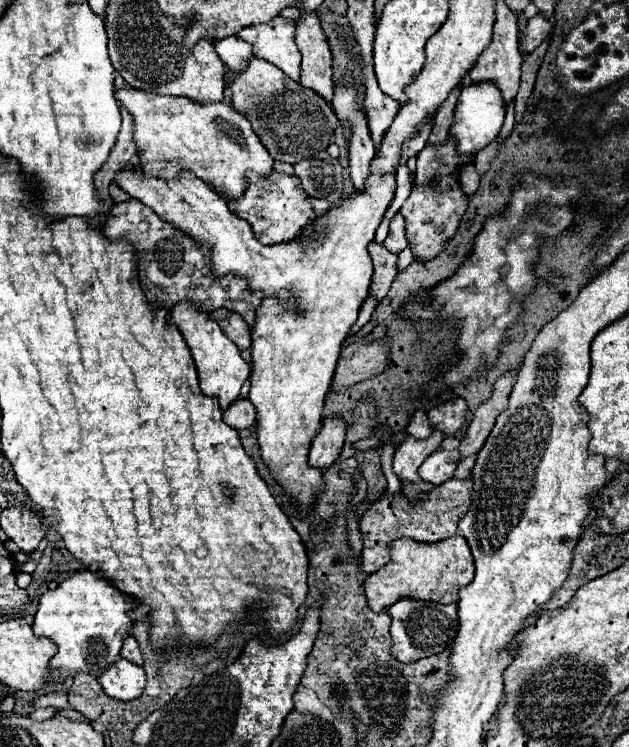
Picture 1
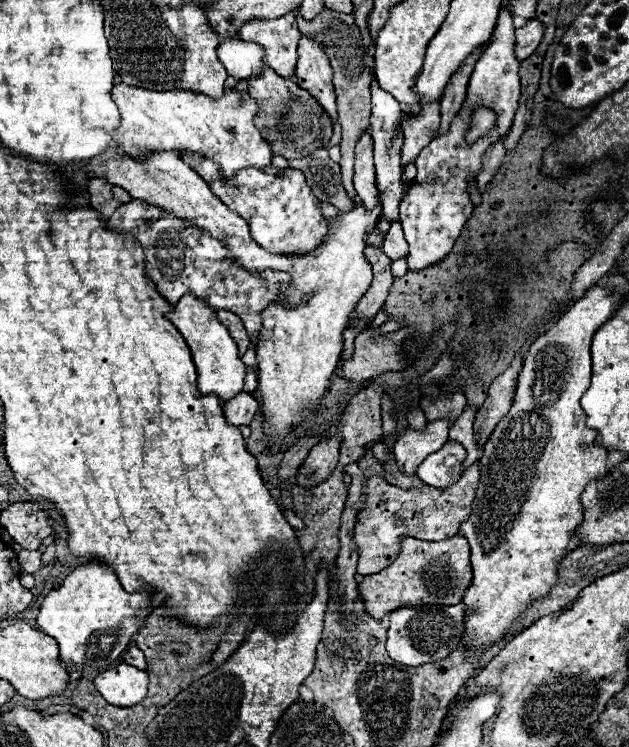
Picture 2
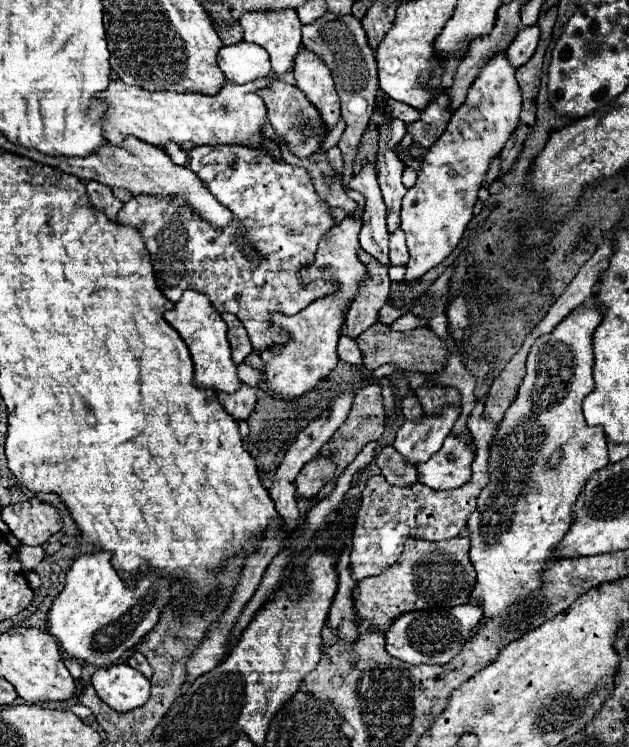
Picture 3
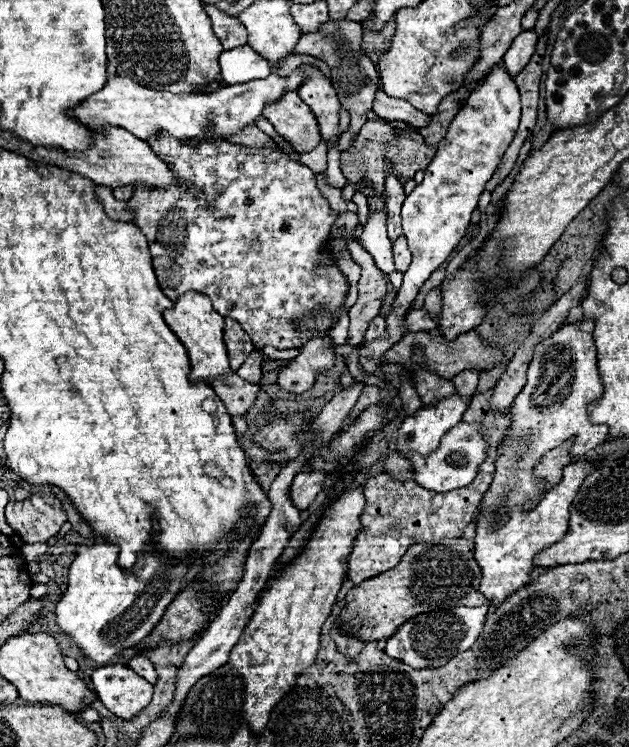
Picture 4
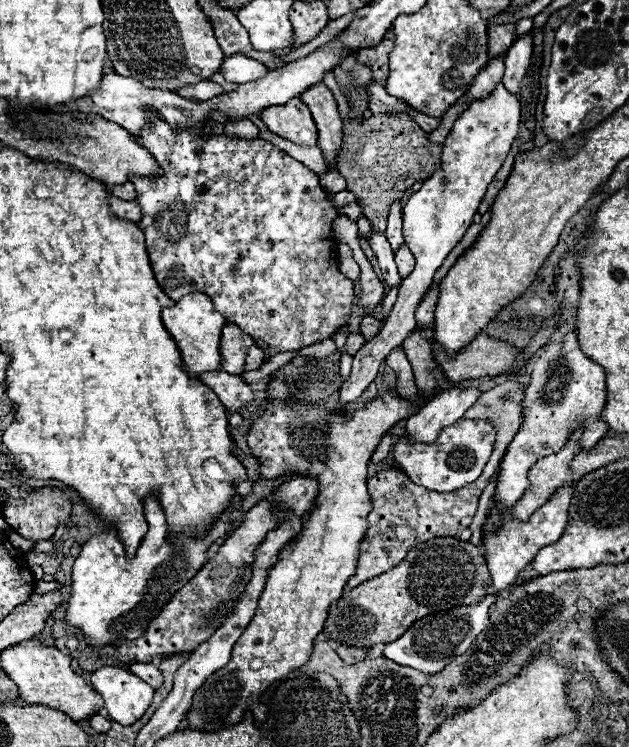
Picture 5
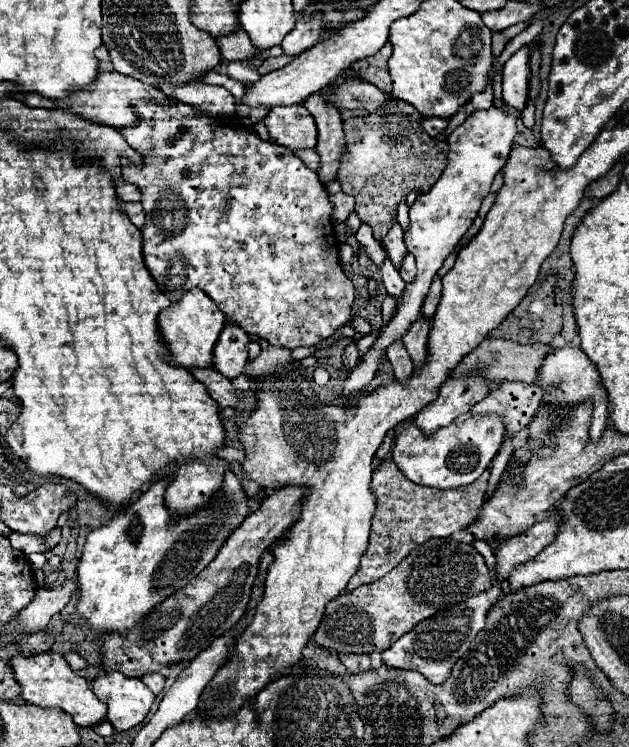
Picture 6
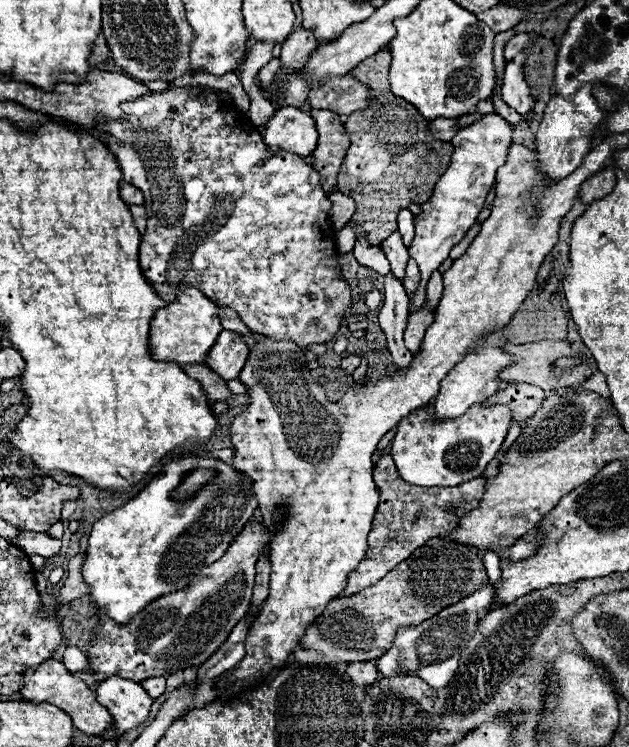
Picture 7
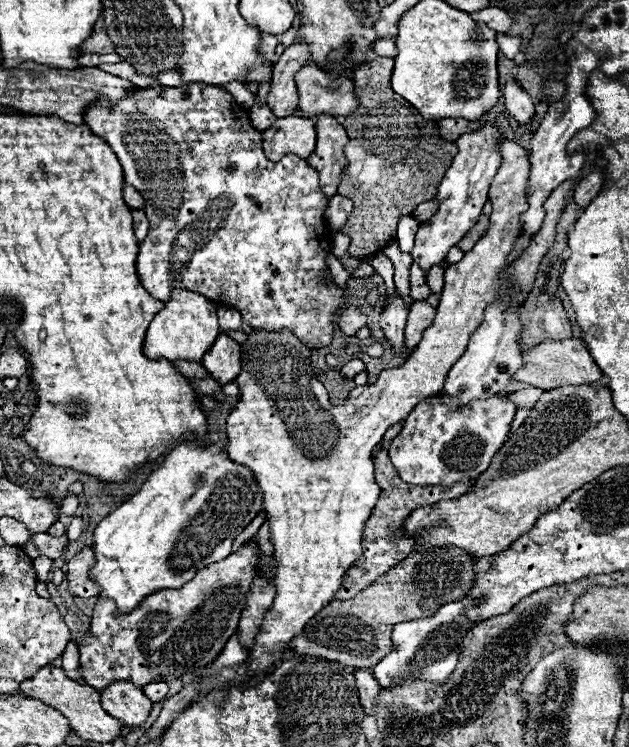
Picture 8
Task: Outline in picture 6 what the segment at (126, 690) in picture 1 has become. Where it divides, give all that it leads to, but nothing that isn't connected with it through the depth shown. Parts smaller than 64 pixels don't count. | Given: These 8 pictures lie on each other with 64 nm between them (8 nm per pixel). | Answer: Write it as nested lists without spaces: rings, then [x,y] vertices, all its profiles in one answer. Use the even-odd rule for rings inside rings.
[[[106,672],[94,678],[92,690],[102,702],[106,702],[108,720],[114,730],[140,724],[154,702],[154,694],[140,678],[128,678],[120,672]]]

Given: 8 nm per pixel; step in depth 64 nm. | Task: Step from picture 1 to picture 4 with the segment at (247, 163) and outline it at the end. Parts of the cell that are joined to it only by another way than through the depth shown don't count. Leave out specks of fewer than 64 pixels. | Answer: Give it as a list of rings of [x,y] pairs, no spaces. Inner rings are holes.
[[[294,70],[286,78],[270,74],[262,80],[222,86],[212,94],[172,94],[162,90],[150,90],[122,76],[112,76],[100,92],[92,94],[80,106],[78,116],[88,126],[94,126],[100,132],[108,126],[116,126],[132,132],[140,140],[148,140],[166,132],[178,140],[196,138],[200,142],[214,142],[226,140],[228,136],[244,130],[246,126],[254,126],[256,120],[262,116],[262,108],[266,106],[266,102],[278,100],[286,90],[296,90],[300,86],[300,80],[304,80],[304,74],[300,70]]]

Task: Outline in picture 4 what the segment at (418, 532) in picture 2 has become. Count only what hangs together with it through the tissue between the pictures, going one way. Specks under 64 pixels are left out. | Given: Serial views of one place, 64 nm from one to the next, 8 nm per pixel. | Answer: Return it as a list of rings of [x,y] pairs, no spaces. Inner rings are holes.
[[[492,390],[484,392],[484,394],[476,394],[470,402],[470,408],[464,412],[464,418],[462,418],[468,424],[480,424],[482,426],[480,432],[488,444],[486,460],[478,466],[478,476],[474,478],[474,482],[470,486],[440,494],[440,492],[422,488],[414,480],[410,480],[410,482],[390,480],[386,474],[378,474],[376,478],[370,478],[366,482],[366,486],[364,486],[366,508],[360,514],[362,528],[356,536],[352,554],[348,558],[348,580],[352,584],[360,584],[372,576],[392,570],[400,562],[400,556],[404,556],[406,548],[416,542],[430,542],[432,538],[440,540],[440,538],[460,538],[462,536],[462,530],[472,522],[472,516],[478,508],[482,494],[488,490],[488,486],[492,482],[496,450],[510,424],[508,412],[498,414],[498,412],[490,410],[488,396],[492,396]]]

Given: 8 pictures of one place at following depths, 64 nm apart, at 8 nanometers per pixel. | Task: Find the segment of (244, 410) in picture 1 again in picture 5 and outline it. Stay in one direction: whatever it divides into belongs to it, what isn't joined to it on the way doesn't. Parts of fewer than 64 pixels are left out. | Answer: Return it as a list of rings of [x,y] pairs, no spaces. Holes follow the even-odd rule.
[[[212,372],[208,376],[200,376],[200,380],[216,392],[228,412],[240,412],[254,398],[254,392],[242,380],[242,376],[232,376],[228,372]]]

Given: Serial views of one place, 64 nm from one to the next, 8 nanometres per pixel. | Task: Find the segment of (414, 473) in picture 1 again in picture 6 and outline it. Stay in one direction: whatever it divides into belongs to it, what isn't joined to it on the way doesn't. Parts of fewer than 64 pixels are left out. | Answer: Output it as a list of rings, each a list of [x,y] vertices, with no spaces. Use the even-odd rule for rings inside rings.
[[[480,376],[466,380],[448,378],[440,386],[438,398],[414,416],[414,426],[420,428],[426,436],[432,436],[436,430],[452,424],[460,414],[466,414],[474,404],[488,396],[488,384],[490,380]]]

